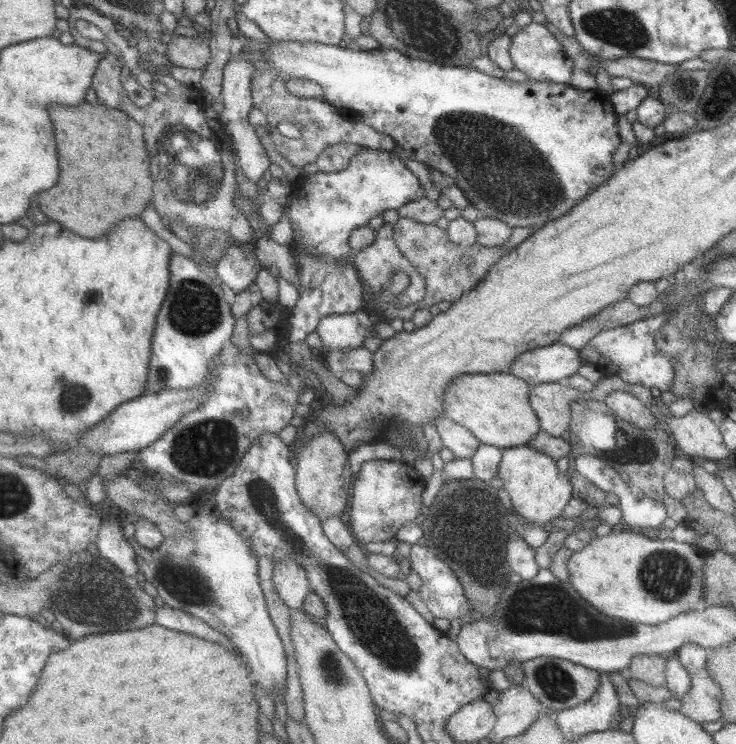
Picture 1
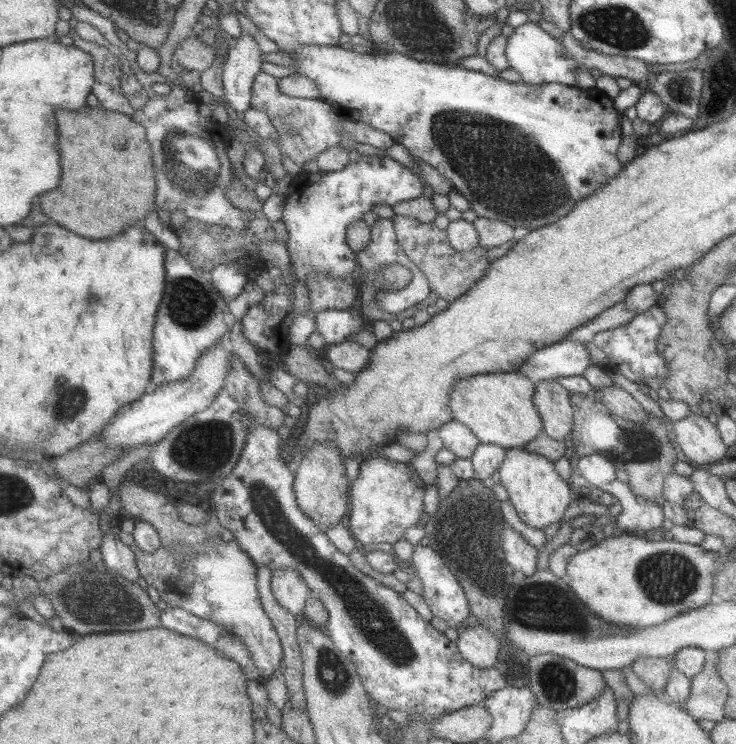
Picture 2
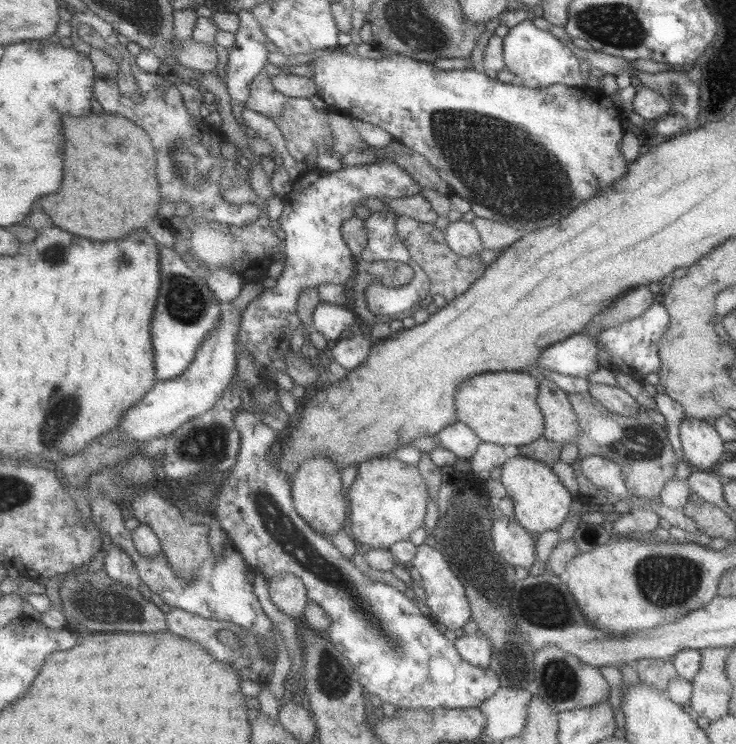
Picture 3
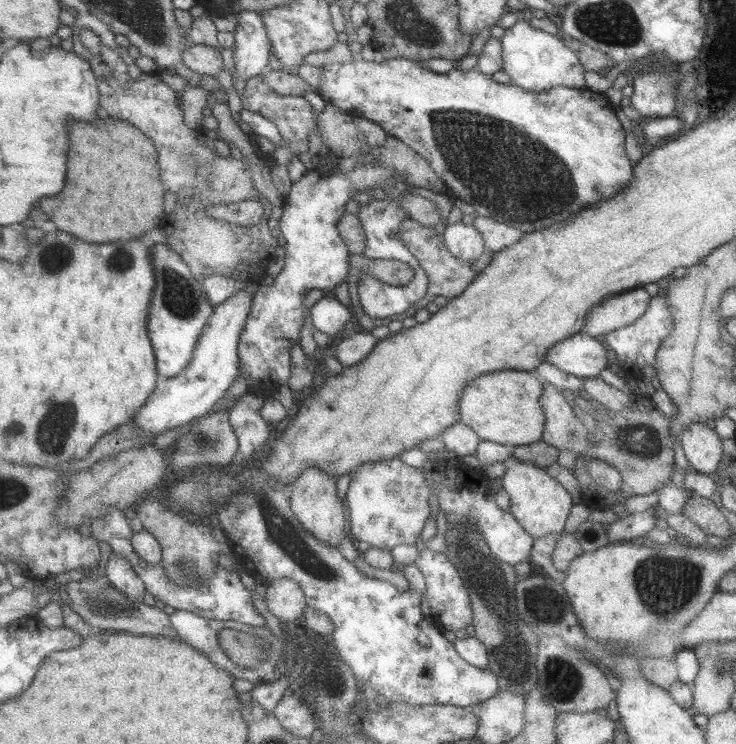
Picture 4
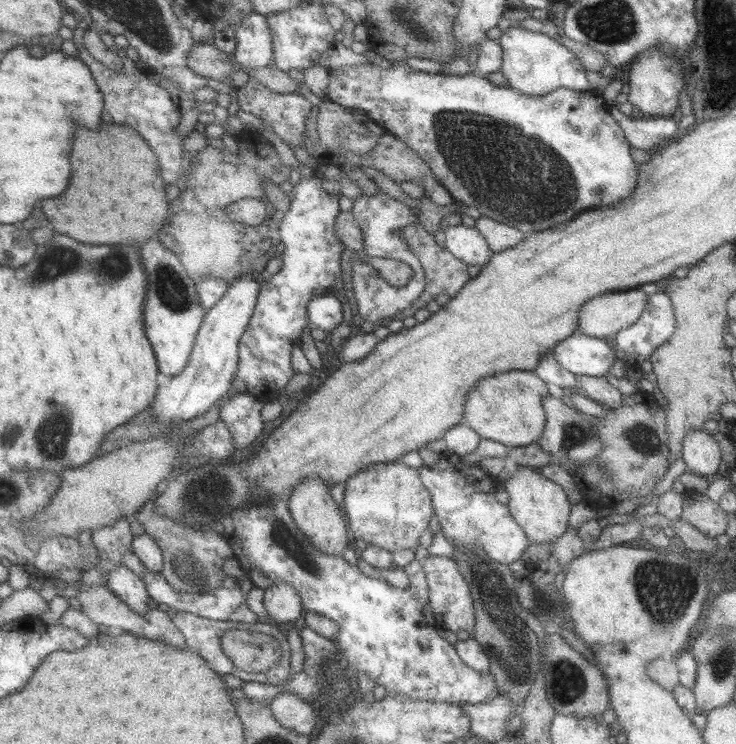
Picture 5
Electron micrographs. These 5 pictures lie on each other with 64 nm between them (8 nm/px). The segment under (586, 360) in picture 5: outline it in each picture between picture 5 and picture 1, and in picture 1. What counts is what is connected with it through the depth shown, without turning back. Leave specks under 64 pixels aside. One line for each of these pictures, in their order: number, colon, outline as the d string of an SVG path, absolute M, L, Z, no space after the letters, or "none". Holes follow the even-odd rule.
1: M555 342L543 348L523 352L523 356L519 356L515 364L511 364L509 374L527 382L529 386L537 386L567 380L569 376L577 374L581 366L583 360L577 348Z
2: M563 340L537 350L527 364L519 368L519 374L533 384L541 380L555 380L559 376L583 376L585 368L593 366L585 344L575 340Z
3: M587 334L569 336L545 348L529 374L537 380L543 378L543 372L559 372L565 376L587 380L593 372L601 368L597 360L597 350L599 346L595 338L589 338Z
4: M573 334L555 344L543 362L559 368L565 374L585 378L597 378L607 368L607 346L601 338L589 334Z

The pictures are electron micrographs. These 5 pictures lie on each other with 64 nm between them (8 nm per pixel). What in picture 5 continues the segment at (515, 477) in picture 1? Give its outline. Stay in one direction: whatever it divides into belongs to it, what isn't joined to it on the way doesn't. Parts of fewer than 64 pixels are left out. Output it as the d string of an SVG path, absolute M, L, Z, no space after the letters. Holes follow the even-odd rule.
M519 466L511 474L513 476L507 482L503 482L509 494L507 508L511 512L511 518L515 518L515 522L523 528L529 542L541 544L541 542L555 542L557 538L561 538L569 528L569 514L573 508L567 496L563 494L561 486L539 476L537 468L529 468L529 466Z

